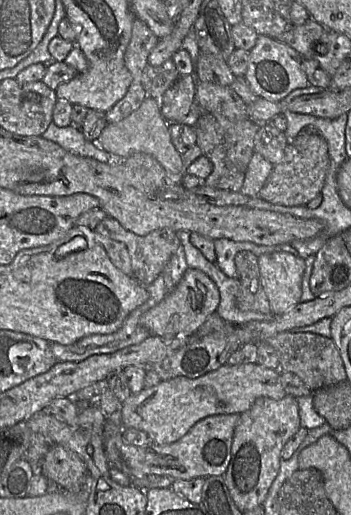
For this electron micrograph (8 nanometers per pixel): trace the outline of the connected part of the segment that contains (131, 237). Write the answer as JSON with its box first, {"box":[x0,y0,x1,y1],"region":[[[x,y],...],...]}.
{"box":[94,217,181,284],"region":[[[106,217],[101,220],[94,230],[103,237],[123,243],[130,255],[132,277],[140,284],[151,284],[162,272],[172,255],[181,246],[177,234],[171,229],[158,229],[146,235],[138,235],[126,230],[117,220]]]}

